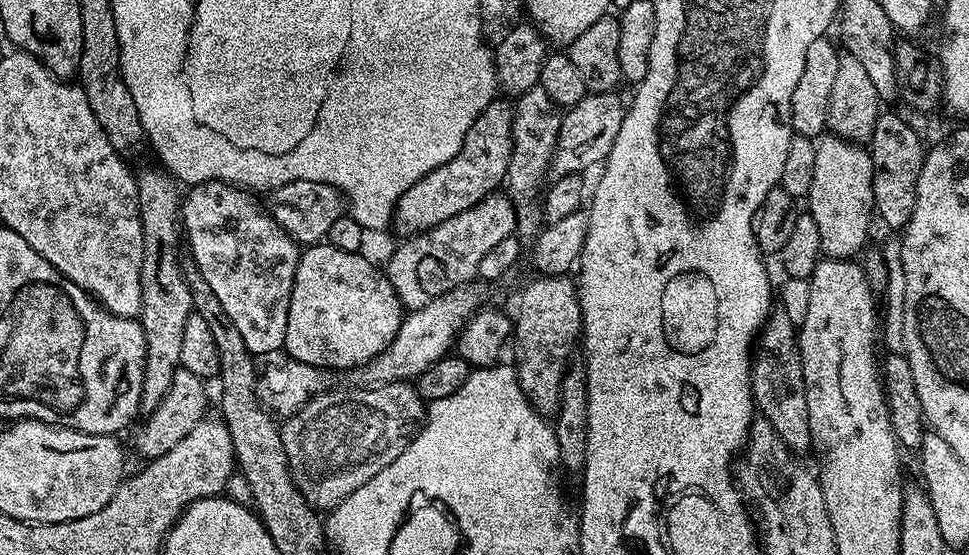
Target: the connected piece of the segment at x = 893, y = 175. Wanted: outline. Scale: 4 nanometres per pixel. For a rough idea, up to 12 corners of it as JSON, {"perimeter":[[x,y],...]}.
{"perimeter":[[881,111],[870,141],[874,212],[902,230],[926,144]]}

